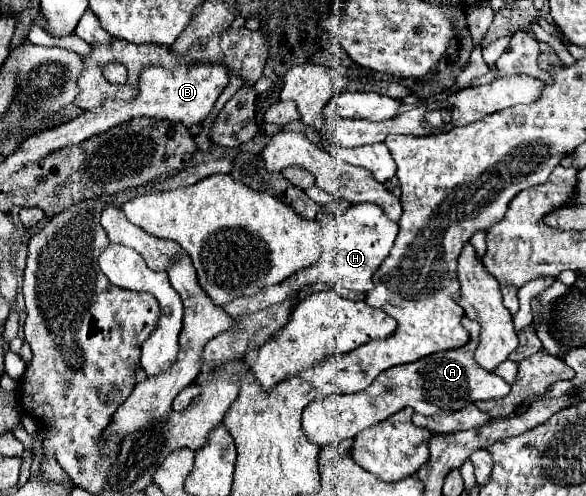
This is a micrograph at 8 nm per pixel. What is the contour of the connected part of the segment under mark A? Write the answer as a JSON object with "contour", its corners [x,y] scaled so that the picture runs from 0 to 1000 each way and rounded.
{"contour":[[[790,639],[787,651],[802,673],[802,690],[795,698],[785,698],[782,706],[734,714],[706,734],[669,738],[666,746],[645,754],[645,762],[625,786],[604,794],[567,794],[560,802],[549,806],[539,802],[536,810],[529,810],[515,835],[519,875],[543,899],[580,895],[584,887],[608,879],[621,863],[659,847],[662,839],[676,835],[693,819],[706,823],[706,831],[713,835],[741,839],[741,835],[788,827],[816,806],[863,798],[870,790],[870,778],[853,758],[823,746],[809,726],[809,706],[816,698],[816,673],[819,673],[816,649]]]}

